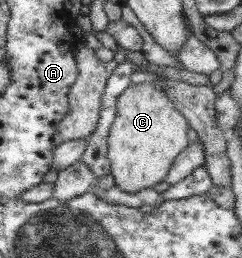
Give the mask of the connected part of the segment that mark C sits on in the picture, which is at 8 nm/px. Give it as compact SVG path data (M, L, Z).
M155 82L130 83L121 92L117 108L118 117L108 140L108 157L112 164L111 174L114 177L115 186L127 193L135 193L141 189L152 188L153 185L163 182L168 170L172 168L172 162L176 160L177 153L181 154L188 147L188 121L180 111L174 109L173 102L170 101L168 95L159 86L155 86Z

